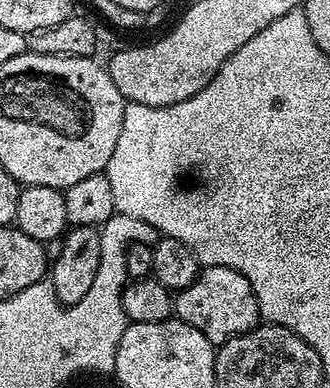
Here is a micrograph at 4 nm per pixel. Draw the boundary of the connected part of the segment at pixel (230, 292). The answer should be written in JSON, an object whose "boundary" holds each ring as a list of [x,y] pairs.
{"boundary":[[[204,267],[199,277],[175,296],[174,315],[186,325],[198,329],[202,337],[214,345],[230,341],[230,337],[238,337],[261,322],[250,281],[240,271],[229,267]]]}

